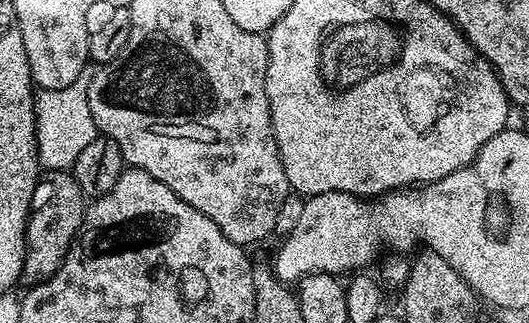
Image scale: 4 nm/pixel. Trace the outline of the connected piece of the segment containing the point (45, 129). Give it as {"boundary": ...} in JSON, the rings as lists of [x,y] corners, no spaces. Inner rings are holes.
{"boundary":[[[90,66],[83,67],[73,81],[65,89],[53,89],[52,91],[40,90],[35,97],[35,148],[39,150],[40,164],[47,171],[67,171],[77,161],[77,156],[81,154],[81,149],[89,145],[89,141],[97,138],[97,128],[93,121],[93,113],[89,109],[89,85],[93,74]]]}

